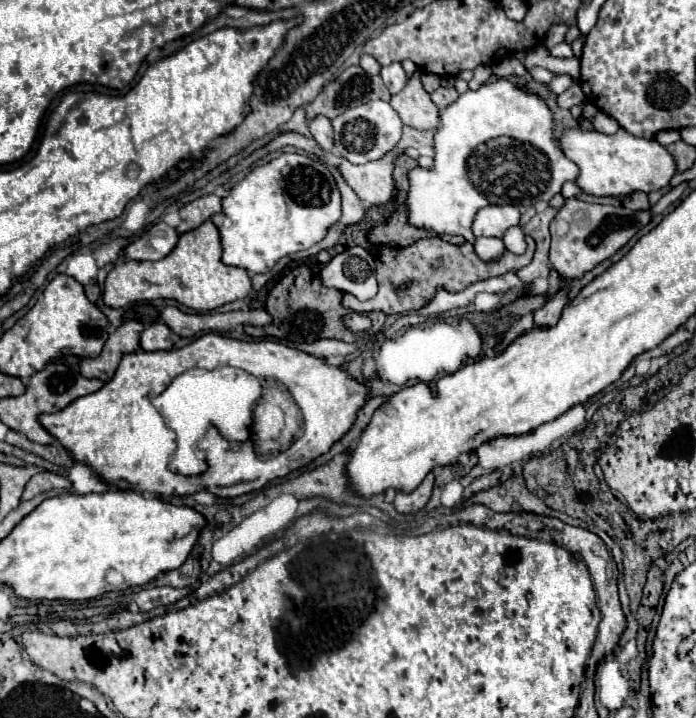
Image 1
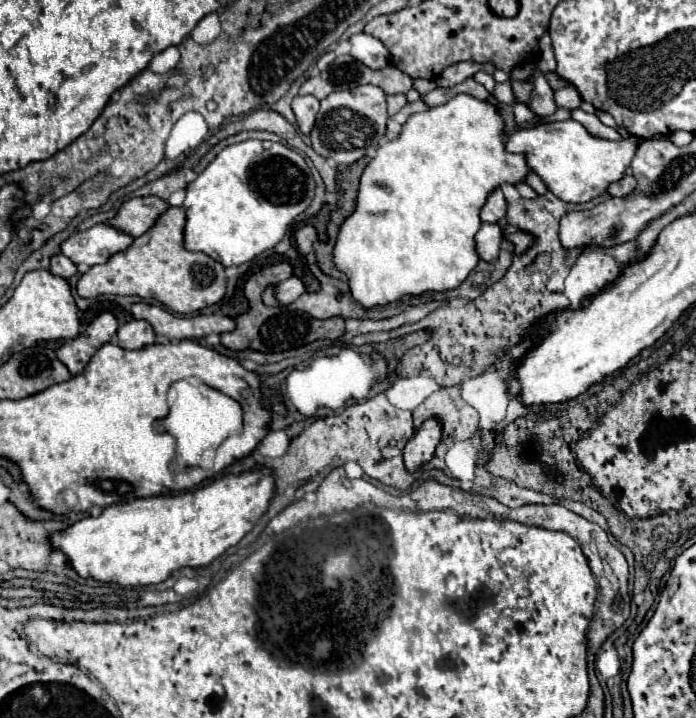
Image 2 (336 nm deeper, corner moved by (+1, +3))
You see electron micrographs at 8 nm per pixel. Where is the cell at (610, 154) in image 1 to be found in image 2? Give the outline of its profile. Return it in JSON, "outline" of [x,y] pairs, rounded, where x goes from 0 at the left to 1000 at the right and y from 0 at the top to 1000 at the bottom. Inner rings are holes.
{"outline":[[[825,166],[782,171],[764,180],[750,180],[727,196],[727,208],[733,213],[753,213],[761,235],[767,235],[784,260],[813,283],[842,283],[856,274],[874,269],[876,255],[891,252],[905,233],[905,224],[917,208],[917,196],[911,188],[874,196],[865,191],[853,191],[842,182],[842,177]]]}

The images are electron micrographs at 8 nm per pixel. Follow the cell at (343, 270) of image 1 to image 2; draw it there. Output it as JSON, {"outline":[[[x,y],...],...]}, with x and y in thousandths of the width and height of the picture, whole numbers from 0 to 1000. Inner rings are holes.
{"outline":[[[417,386],[417,389],[411,389],[411,391],[405,391],[405,394],[397,397],[397,414],[399,414],[399,419],[402,419],[405,425],[420,422],[420,419],[428,416],[437,405],[440,405],[440,400],[437,400],[434,389],[428,389],[428,386]]]}

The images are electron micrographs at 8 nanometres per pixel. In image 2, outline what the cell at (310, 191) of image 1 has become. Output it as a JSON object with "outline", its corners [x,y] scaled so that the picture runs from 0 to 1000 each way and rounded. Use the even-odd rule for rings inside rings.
{"outline":[[[351,196],[322,205],[310,221],[267,260],[267,280],[261,286],[267,294],[264,341],[273,350],[290,350],[302,355],[322,372],[356,366],[405,336],[422,305],[445,288],[451,269],[454,252],[437,219],[405,199]]]}

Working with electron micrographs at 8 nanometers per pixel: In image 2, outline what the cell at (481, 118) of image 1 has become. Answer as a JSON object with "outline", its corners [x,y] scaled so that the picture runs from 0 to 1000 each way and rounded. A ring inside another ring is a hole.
{"outline":[[[661,130],[655,135],[649,135],[647,141],[641,141],[638,146],[629,149],[618,149],[606,157],[595,157],[589,160],[589,166],[580,171],[578,185],[572,194],[563,196],[549,196],[540,208],[537,221],[529,227],[529,233],[523,235],[520,247],[517,247],[517,263],[514,263],[514,280],[511,280],[511,294],[494,308],[494,313],[489,316],[486,325],[486,336],[480,344],[480,366],[489,377],[494,377],[503,389],[503,405],[506,414],[523,425],[523,428],[540,428],[540,425],[555,425],[563,419],[578,416],[580,411],[603,411],[612,405],[647,405],[661,400],[670,386],[675,383],[675,377],[684,372],[684,366],[690,364],[687,355],[681,352],[681,327],[690,319],[690,291],[698,283],[698,277],[704,274],[704,269],[710,263],[716,263],[721,255],[733,255],[733,258],[744,258],[744,255],[756,255],[756,244],[764,241],[764,235],[756,227],[756,219],[750,213],[730,213],[727,210],[727,196],[724,196],[724,166],[718,160],[718,155],[713,152],[713,146],[707,146],[704,141],[687,141],[684,135],[675,135],[670,130]]]}

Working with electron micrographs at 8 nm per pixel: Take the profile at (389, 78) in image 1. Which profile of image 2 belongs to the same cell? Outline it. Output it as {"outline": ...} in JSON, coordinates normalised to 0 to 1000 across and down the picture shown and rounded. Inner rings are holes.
{"outline":[[[514,46],[514,49],[506,49],[503,63],[506,63],[503,77],[517,88],[523,88],[526,93],[540,99],[560,91],[560,71],[543,54],[526,46]]]}

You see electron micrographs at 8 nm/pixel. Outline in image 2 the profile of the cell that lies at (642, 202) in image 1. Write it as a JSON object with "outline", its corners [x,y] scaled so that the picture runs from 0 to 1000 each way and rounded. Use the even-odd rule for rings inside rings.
{"outline":[[[899,244],[897,249],[879,255],[876,263],[874,263],[874,269],[879,274],[899,274],[899,272],[905,272],[911,266],[911,260],[914,260],[914,249],[908,244]]]}

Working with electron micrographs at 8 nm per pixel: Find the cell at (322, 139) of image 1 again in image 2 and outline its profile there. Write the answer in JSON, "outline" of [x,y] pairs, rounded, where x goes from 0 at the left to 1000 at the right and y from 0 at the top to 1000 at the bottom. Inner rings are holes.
{"outline":[[[437,132],[437,135],[422,135],[420,141],[420,152],[422,152],[422,160],[425,160],[425,169],[428,169],[428,177],[437,188],[443,188],[451,177],[451,169],[454,169],[454,157],[457,157],[457,138],[448,135],[448,132]]]}

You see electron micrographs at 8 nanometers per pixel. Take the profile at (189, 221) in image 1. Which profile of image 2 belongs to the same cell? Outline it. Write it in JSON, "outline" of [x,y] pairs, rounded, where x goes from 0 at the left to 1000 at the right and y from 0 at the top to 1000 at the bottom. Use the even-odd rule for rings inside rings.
{"outline":[[[193,274],[181,280],[167,302],[155,311],[175,319],[178,325],[187,325],[190,330],[201,330],[221,313],[221,308],[227,308],[227,302],[241,288],[241,280],[230,274]]]}

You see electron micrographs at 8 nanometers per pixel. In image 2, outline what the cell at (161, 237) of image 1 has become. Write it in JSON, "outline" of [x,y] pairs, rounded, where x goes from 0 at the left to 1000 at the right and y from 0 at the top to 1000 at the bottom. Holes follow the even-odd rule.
{"outline":[[[144,311],[124,322],[112,322],[101,333],[95,333],[89,338],[89,352],[103,361],[106,369],[141,369],[152,366],[164,352],[184,347],[190,336],[193,330],[187,330],[184,325],[175,325],[155,311]]]}

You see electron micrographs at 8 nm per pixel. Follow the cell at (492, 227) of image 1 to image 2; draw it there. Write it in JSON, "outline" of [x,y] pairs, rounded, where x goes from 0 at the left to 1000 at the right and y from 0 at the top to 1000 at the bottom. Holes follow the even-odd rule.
{"outline":[[[713,263],[693,288],[690,305],[693,311],[716,311],[721,302],[727,302],[727,277],[721,272],[721,263]]]}

